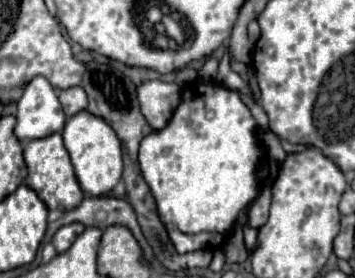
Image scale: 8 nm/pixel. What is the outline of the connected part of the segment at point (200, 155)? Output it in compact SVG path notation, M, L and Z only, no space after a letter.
M195 81L183 87L181 103L167 127L141 141L141 171L179 255L223 247L239 211L257 197L255 125L251 111L235 91Z

